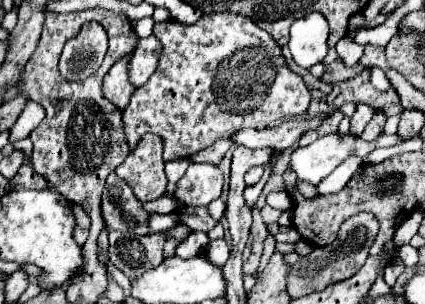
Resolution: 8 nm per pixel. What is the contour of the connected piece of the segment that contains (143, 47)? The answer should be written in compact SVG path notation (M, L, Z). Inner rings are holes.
M154 35L138 41L128 61L128 79L134 87L142 87L150 79L150 75L156 71L158 57L160 57L160 41Z

